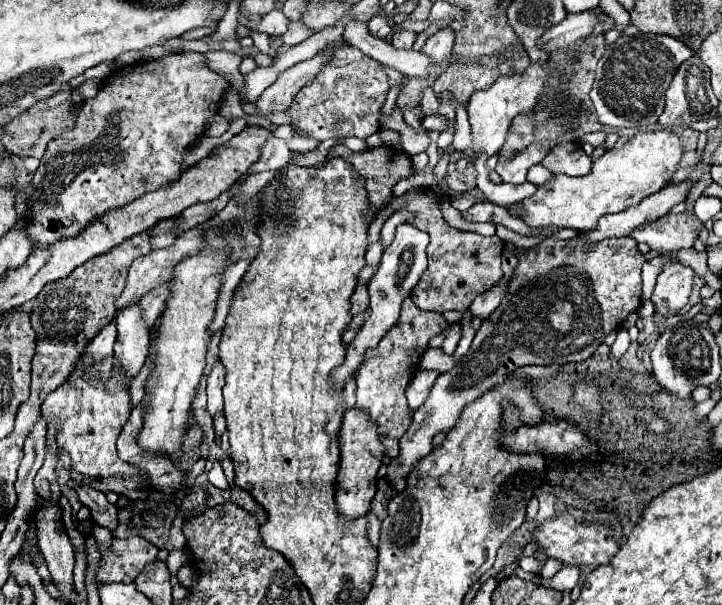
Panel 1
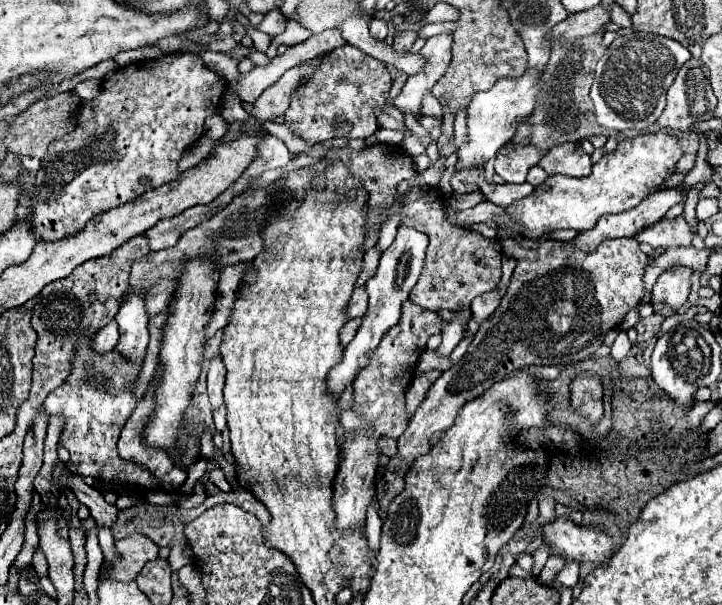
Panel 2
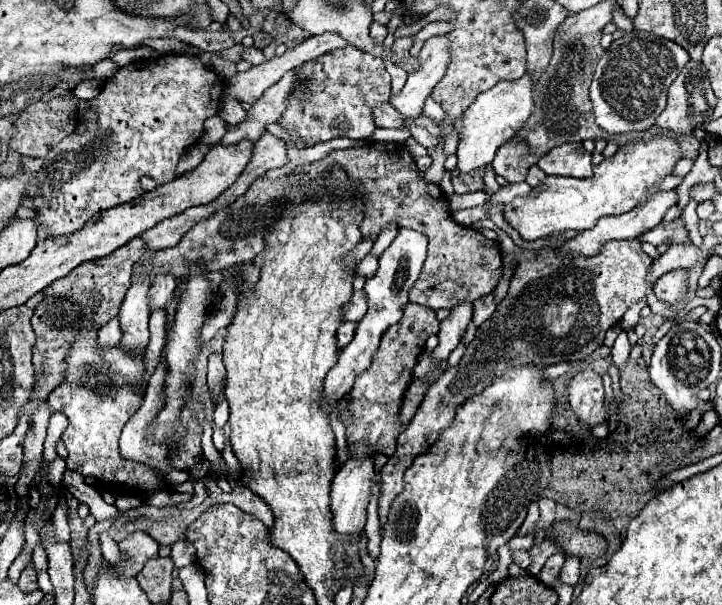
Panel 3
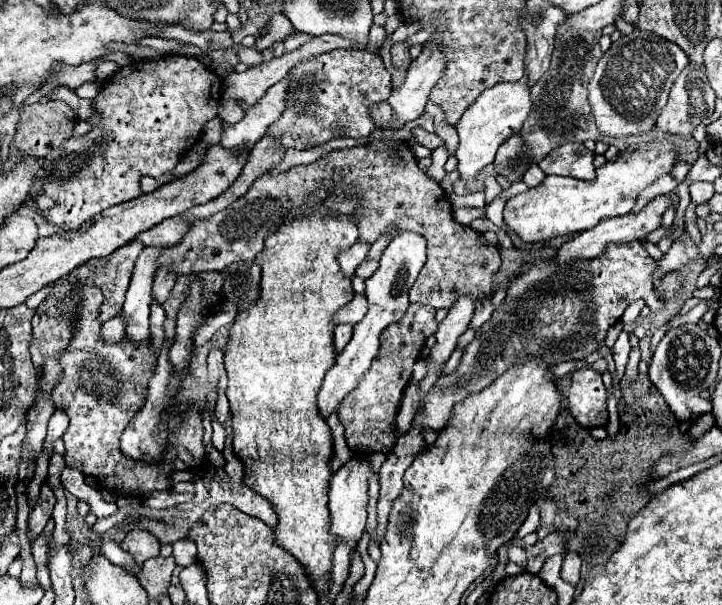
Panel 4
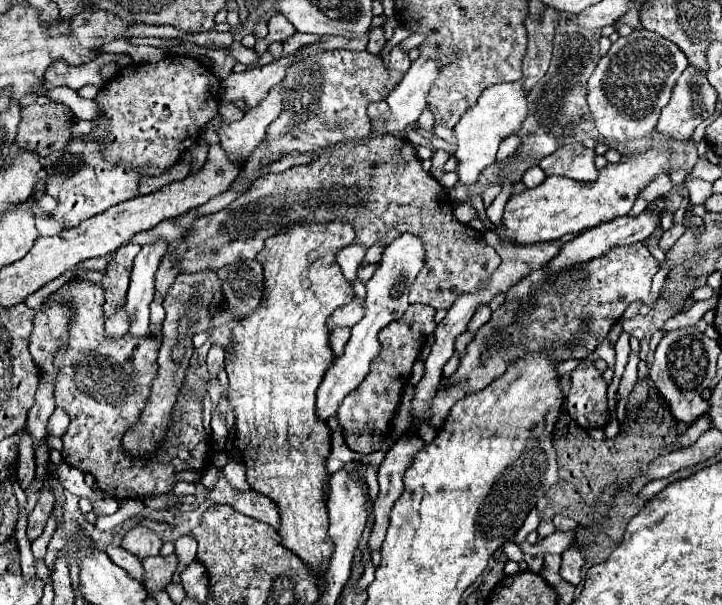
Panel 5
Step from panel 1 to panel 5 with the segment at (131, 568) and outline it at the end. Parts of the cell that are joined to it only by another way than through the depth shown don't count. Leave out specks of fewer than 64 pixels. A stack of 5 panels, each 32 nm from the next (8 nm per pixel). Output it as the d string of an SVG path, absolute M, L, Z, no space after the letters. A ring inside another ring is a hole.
M134 526L126 532L122 548L132 552L134 556L146 558L146 556L158 556L162 548L162 540L146 526Z

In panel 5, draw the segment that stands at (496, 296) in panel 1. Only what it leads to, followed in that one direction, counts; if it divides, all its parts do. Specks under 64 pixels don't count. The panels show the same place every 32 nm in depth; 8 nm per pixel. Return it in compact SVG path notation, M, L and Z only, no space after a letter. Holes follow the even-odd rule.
M480 306L478 310L476 310L476 314L472 316L472 320L470 320L470 324L468 324L468 330L474 334L482 324L486 324L488 320L490 320L490 308L488 306Z

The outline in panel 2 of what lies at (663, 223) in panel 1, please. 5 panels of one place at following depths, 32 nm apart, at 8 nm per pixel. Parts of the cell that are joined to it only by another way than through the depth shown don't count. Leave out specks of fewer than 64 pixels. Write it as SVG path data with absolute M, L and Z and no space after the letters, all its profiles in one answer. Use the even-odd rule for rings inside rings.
M678 216L674 220L662 218L658 224L642 230L636 234L638 242L648 242L654 248L672 248L672 246L690 246L692 232L684 220L684 216Z

